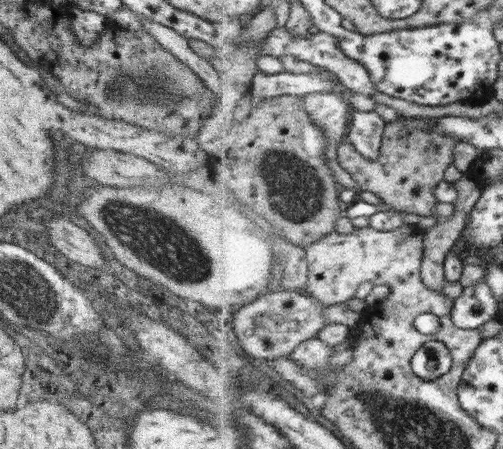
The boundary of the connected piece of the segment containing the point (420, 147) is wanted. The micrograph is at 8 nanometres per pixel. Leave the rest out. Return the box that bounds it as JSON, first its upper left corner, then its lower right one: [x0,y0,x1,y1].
[338,115,461,217]

